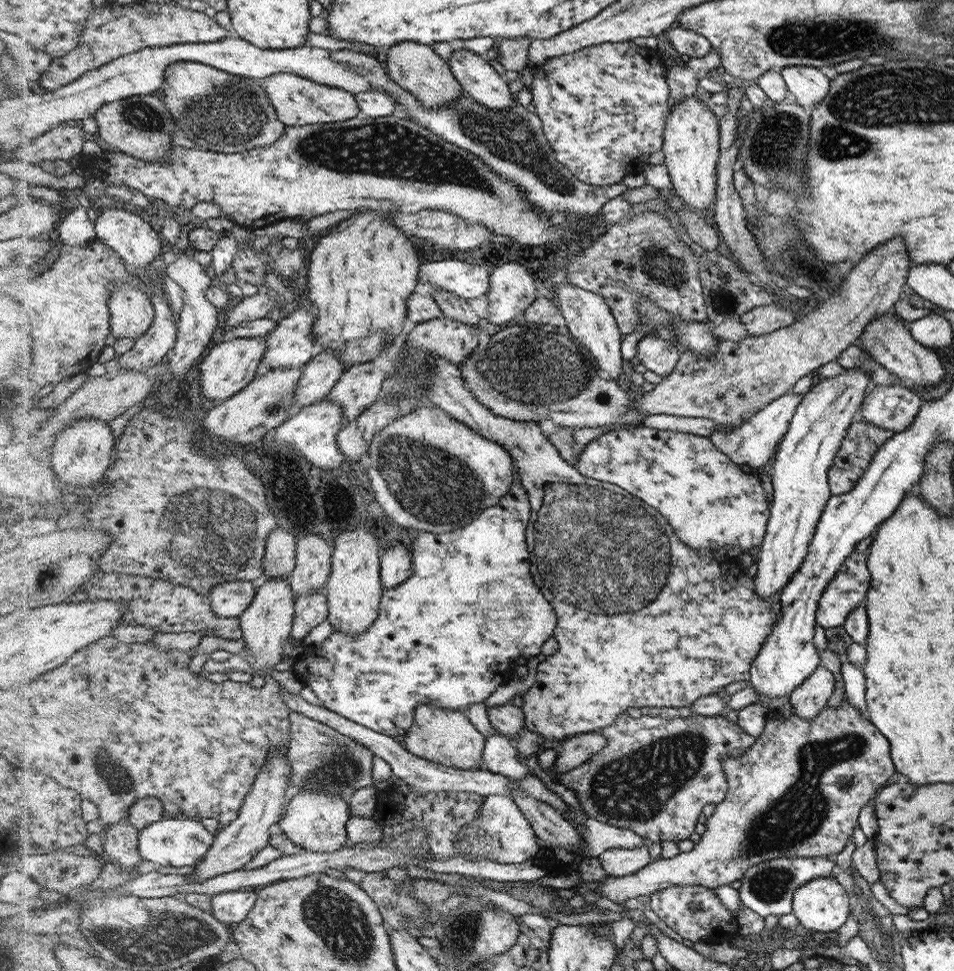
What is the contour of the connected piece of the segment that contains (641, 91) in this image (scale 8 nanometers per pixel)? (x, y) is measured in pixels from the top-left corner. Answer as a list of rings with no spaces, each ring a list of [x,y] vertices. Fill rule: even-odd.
[[[634,41],[605,42],[604,44],[582,48],[572,54],[563,54],[562,56],[550,58],[544,64],[533,67],[533,76],[532,85],[529,87],[532,93],[531,102],[535,106],[536,114],[541,118],[546,140],[548,140],[548,144],[555,152],[556,158],[566,165],[573,172],[573,175],[580,180],[596,186],[607,187],[616,184],[618,180],[622,180],[636,166],[636,160],[646,160],[648,156],[663,150],[663,130],[671,112],[670,106],[668,106],[668,98],[671,98],[671,88],[667,80],[664,80],[664,66],[660,64],[660,60],[646,56],[646,48],[636,45]]]

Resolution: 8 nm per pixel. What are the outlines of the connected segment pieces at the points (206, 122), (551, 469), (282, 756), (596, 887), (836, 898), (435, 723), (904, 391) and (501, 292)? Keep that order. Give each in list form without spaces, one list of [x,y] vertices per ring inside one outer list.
[[[182,61],[168,67],[165,84],[161,96],[174,113],[184,136],[193,141],[197,148],[228,154],[240,150],[246,152],[276,142],[286,130],[287,126],[279,119],[262,80],[252,80],[201,62]]]
[[[432,358],[429,360],[429,368],[432,368],[432,380],[427,384],[427,400],[437,405],[448,416],[462,422],[474,429],[477,433],[484,435],[488,440],[500,443],[516,459],[517,479],[522,488],[526,490],[532,505],[532,536],[528,534],[528,548],[532,548],[532,576],[536,578],[538,586],[545,597],[552,604],[556,612],[558,624],[556,624],[553,637],[558,641],[559,649],[549,657],[541,659],[537,667],[536,682],[522,694],[522,706],[524,717],[524,728],[537,732],[543,736],[544,740],[553,738],[554,740],[565,740],[568,736],[578,734],[589,734],[615,723],[616,717],[626,713],[627,708],[680,708],[680,706],[691,707],[695,700],[704,696],[723,694],[726,686],[732,682],[750,680],[751,667],[755,662],[761,648],[763,648],[764,638],[769,638],[774,625],[777,625],[779,616],[782,614],[782,600],[780,593],[773,594],[769,598],[761,598],[755,592],[755,577],[747,577],[746,569],[738,565],[738,559],[725,558],[716,561],[712,554],[706,550],[699,550],[687,545],[680,540],[679,535],[671,527],[670,522],[657,508],[652,507],[639,496],[615,486],[583,476],[578,472],[576,466],[568,463],[559,449],[552,444],[550,438],[542,433],[542,429],[536,422],[521,422],[510,420],[507,417],[492,413],[492,410],[482,405],[471,393],[472,390],[464,385],[464,377],[460,373],[460,368],[446,358]]]
[[[276,747],[268,753],[268,762],[260,772],[251,794],[248,795],[239,819],[217,835],[214,846],[206,855],[206,859],[200,862],[196,870],[190,874],[198,882],[228,874],[228,872],[243,870],[244,866],[252,862],[264,848],[268,848],[268,840],[271,838],[270,828],[280,822],[284,794],[288,790],[291,779],[292,772],[287,763],[287,751],[288,748]]]
[[[842,701],[841,705],[835,708],[827,705],[817,718],[806,721],[795,714],[795,712],[792,711],[792,713],[793,715],[786,718],[783,717],[781,711],[770,710],[767,713],[764,731],[755,738],[753,746],[736,758],[731,756],[723,760],[723,769],[727,773],[727,780],[730,784],[729,791],[723,802],[716,805],[714,812],[709,818],[709,822],[705,824],[706,832],[703,834],[703,838],[700,838],[700,842],[695,844],[693,850],[690,850],[690,852],[680,852],[680,854],[674,856],[674,858],[668,858],[668,860],[658,858],[656,861],[648,864],[643,870],[632,875],[623,877],[607,875],[603,878],[604,882],[600,882],[600,884],[598,884],[598,882],[584,882],[581,886],[574,886],[573,889],[576,891],[576,899],[574,902],[579,905],[579,911],[586,911],[587,906],[593,907],[593,910],[598,910],[596,902],[598,902],[600,898],[608,898],[608,900],[611,900],[618,908],[619,905],[624,905],[629,899],[632,900],[634,904],[638,904],[640,897],[652,897],[654,893],[664,891],[666,888],[676,887],[676,885],[697,885],[716,889],[716,887],[730,885],[735,880],[741,880],[744,874],[753,867],[756,867],[756,865],[775,859],[793,857],[834,858],[840,854],[844,848],[846,848],[848,842],[851,841],[848,839],[853,836],[854,829],[858,825],[860,809],[868,803],[878,788],[883,789],[884,786],[888,786],[888,780],[890,780],[892,775],[898,770],[891,756],[891,743],[887,737],[879,731],[879,728],[876,728],[876,725],[871,723],[868,717],[863,716],[863,713],[859,712],[859,708],[854,708],[847,701]]]
[[[820,877],[795,892],[793,913],[810,932],[836,932],[848,918],[846,890],[834,877]]]
[[[421,704],[415,710],[414,722],[404,735],[404,746],[413,755],[457,769],[484,768],[483,750],[486,737],[462,714],[462,710],[440,708]]]
[[[878,385],[865,396],[858,416],[864,423],[896,433],[904,432],[914,423],[923,404],[914,390],[900,385]]]
[[[516,262],[497,266],[491,273],[489,312],[484,322],[491,326],[521,319],[523,312],[536,298],[536,284],[528,270]]]

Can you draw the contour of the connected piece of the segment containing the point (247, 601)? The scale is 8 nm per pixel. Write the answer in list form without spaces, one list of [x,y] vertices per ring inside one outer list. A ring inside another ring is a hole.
[[[249,580],[228,581],[214,587],[212,606],[219,617],[241,617],[254,602],[259,583]]]

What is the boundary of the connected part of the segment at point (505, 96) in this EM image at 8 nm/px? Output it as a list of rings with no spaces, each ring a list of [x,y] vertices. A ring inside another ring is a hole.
[[[455,47],[448,59],[463,91],[488,109],[511,110],[514,96],[506,83],[483,57],[471,50]]]

